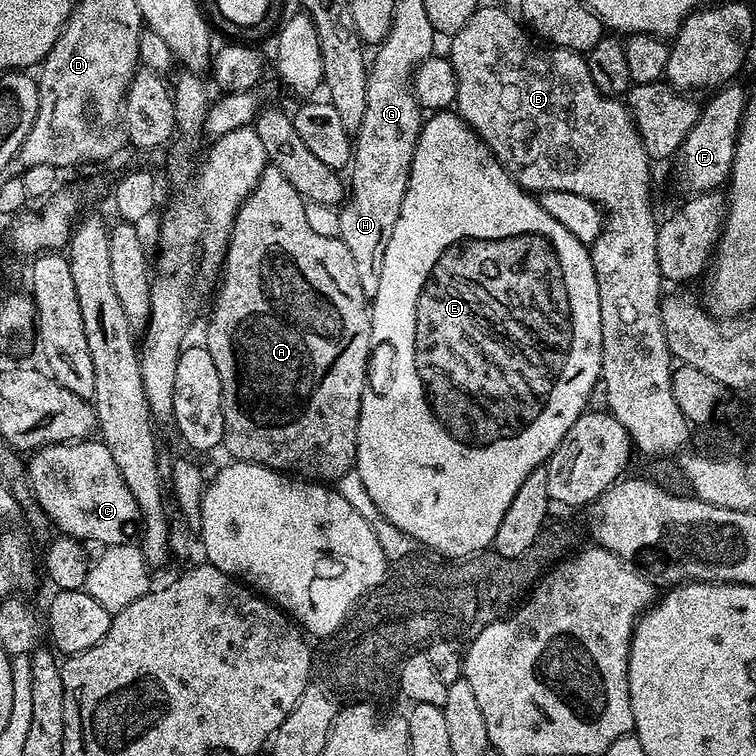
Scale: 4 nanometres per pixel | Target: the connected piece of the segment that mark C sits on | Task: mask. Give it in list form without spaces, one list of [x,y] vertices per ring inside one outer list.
[[[96,438],[46,444],[31,456],[27,461],[27,483],[32,483],[41,510],[64,531],[61,533],[65,537],[81,542],[97,540],[100,546],[122,544],[131,537],[132,523],[138,520],[134,494],[130,494],[107,444]]]

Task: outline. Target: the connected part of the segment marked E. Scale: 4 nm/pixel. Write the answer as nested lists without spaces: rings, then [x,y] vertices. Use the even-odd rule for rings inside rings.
[[[440,110],[423,121],[420,137],[417,140],[417,148],[413,154],[412,169],[409,170],[408,188],[405,190],[405,196],[402,198],[402,210],[398,222],[394,222],[394,234],[390,234],[390,242],[386,246],[386,254],[382,258],[382,278],[378,282],[376,295],[371,297],[370,311],[372,314],[372,335],[377,341],[385,340],[392,347],[392,377],[388,380],[388,389],[379,396],[372,390],[365,391],[360,407],[360,421],[358,422],[358,442],[356,443],[356,455],[364,460],[362,473],[365,482],[367,494],[373,499],[374,505],[377,506],[381,515],[390,523],[397,527],[415,542],[417,545],[425,544],[432,552],[437,552],[440,558],[467,558],[477,555],[485,550],[492,548],[494,534],[498,534],[498,526],[502,526],[502,517],[506,515],[506,510],[510,502],[514,502],[514,494],[518,494],[518,486],[526,482],[526,478],[535,468],[541,467],[551,456],[554,450],[566,438],[566,430],[578,422],[578,418],[589,407],[592,399],[592,392],[598,385],[600,378],[600,359],[602,358],[602,314],[598,306],[598,282],[594,278],[594,266],[589,249],[574,234],[546,210],[542,210],[539,199],[530,195],[525,189],[521,188],[515,180],[512,179],[509,172],[503,168],[496,159],[493,158],[492,152],[485,144],[480,143],[480,135],[474,129],[468,127],[459,115],[452,110]]]

